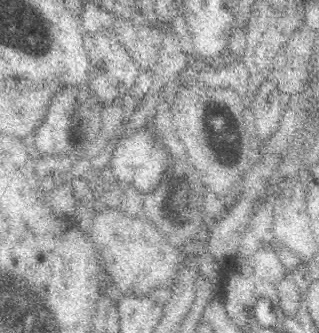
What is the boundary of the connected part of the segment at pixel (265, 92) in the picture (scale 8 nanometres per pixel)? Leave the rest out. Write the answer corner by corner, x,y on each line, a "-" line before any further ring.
262,82
262,86
258,86
258,94
254,98
254,114
258,136
266,140
278,128
280,120
280,94
274,82

